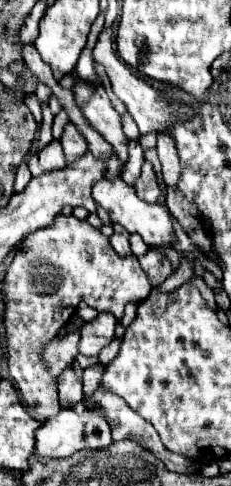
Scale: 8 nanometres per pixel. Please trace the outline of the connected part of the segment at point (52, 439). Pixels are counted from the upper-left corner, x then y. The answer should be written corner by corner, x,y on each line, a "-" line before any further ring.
60,410
56,416
48,418
38,430
36,430
36,446
34,454
40,460
60,460
76,454
84,448
108,448
112,444
110,438
110,426
102,418
94,416
92,412
76,414
74,410

